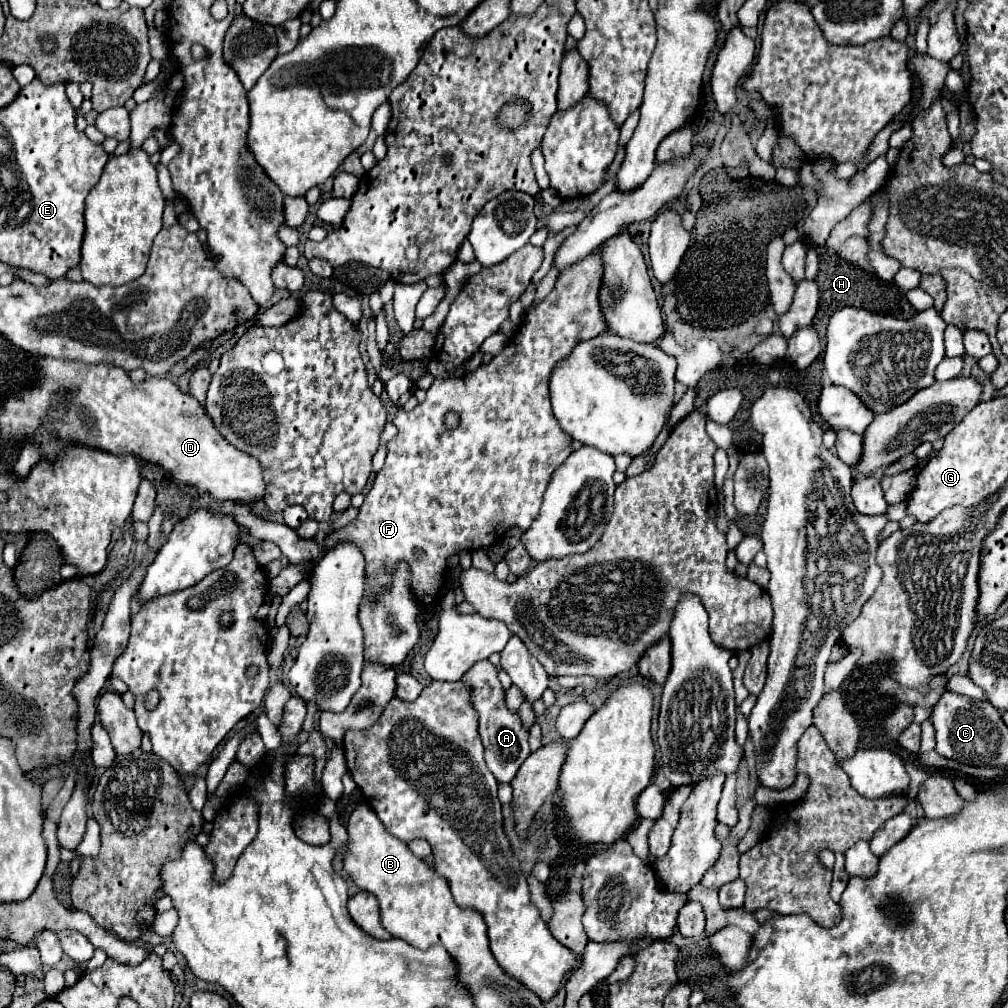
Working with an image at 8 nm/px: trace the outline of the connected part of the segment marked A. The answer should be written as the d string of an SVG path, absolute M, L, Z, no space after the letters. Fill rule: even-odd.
M488 660L476 662L462 676L460 682L470 686L470 692L472 692L470 700L472 700L476 714L478 714L478 734L482 738L482 746L484 746L484 752L486 752L486 764L488 764L490 772L496 776L498 782L510 782L516 776L522 762L530 754L528 728L522 724L520 716L516 712L508 710L504 688L502 688L500 678L498 678L498 670Z

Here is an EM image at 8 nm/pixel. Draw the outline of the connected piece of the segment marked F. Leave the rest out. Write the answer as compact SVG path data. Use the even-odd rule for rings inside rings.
M594 250L584 262L566 268L558 276L554 290L544 302L528 310L524 324L514 334L514 340L508 342L498 356L462 378L436 378L426 392L426 400L420 402L412 412L398 408L392 420L398 428L398 434L388 442L386 464L376 474L374 484L360 506L358 518L330 534L326 540L326 548L334 546L338 540L352 540L358 544L366 558L366 596L370 600L390 584L390 570L394 564L398 560L406 560L412 572L412 590L418 598L420 610L424 610L438 598L448 556L456 554L456 550L488 548L512 526L524 530L530 528L538 516L554 470L572 452L570 436L560 430L552 414L548 378L554 364L568 356L578 342L590 340L606 330L606 322L598 306L600 278L602 258L600 250ZM446 412L456 412L460 416L458 428L446 430ZM414 548L424 552L420 560L414 558Z

